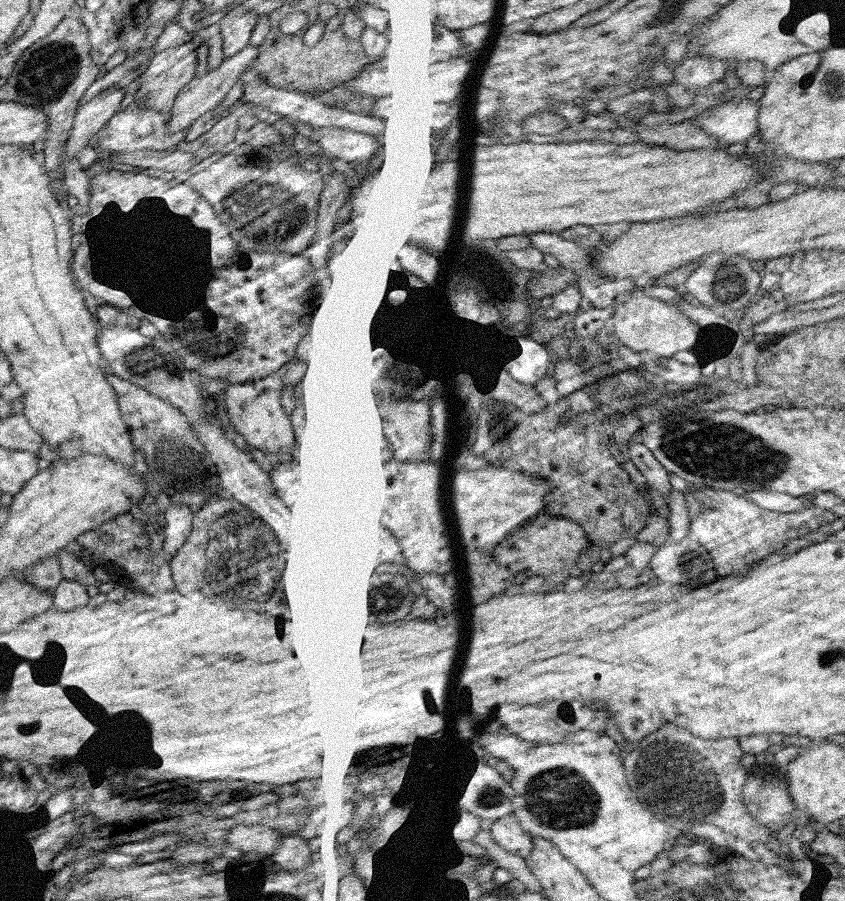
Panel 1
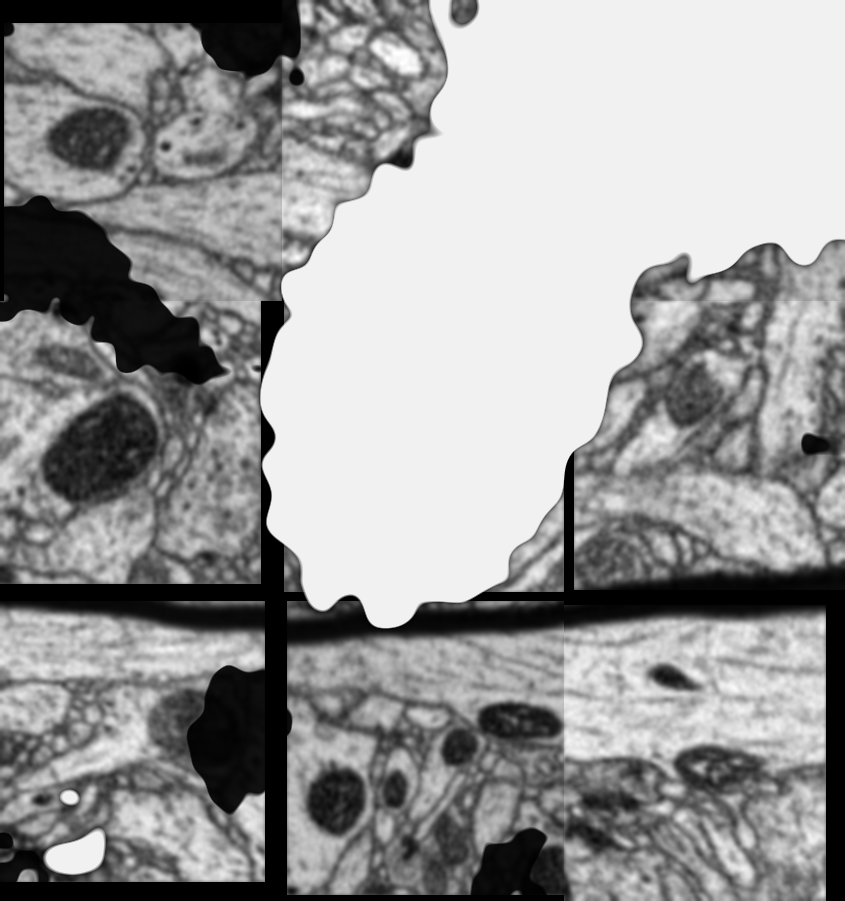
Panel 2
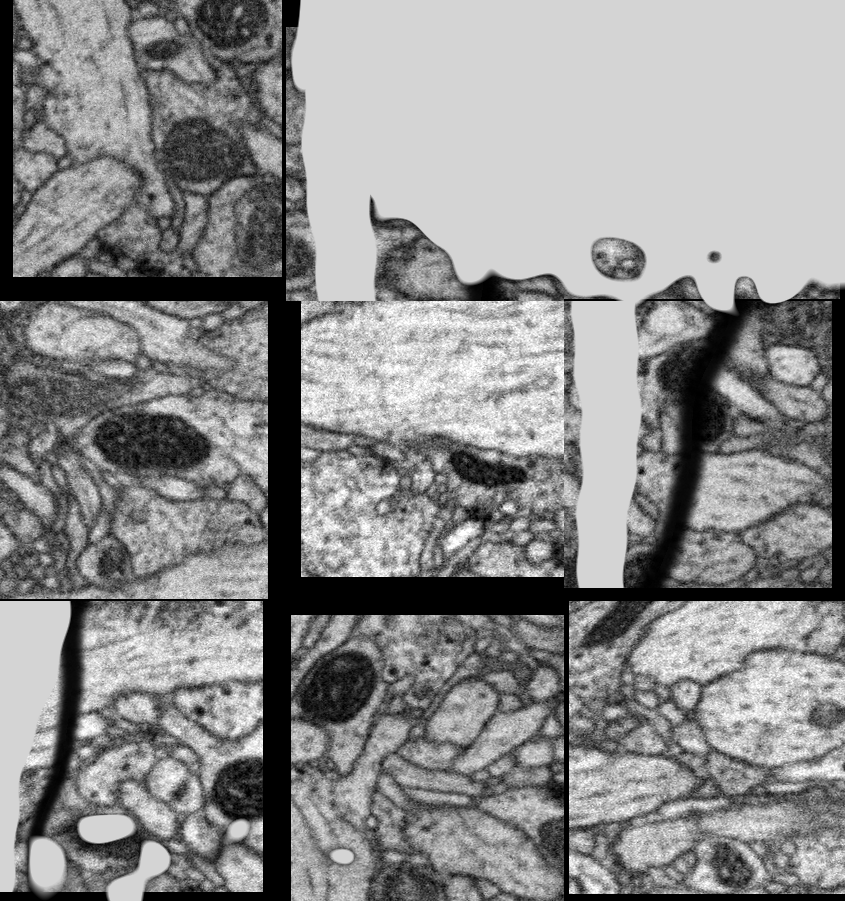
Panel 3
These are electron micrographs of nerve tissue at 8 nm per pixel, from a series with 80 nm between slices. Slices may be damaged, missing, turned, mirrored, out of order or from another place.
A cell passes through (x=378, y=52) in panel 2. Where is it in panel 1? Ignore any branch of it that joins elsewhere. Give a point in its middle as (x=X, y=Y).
(x=438, y=84)

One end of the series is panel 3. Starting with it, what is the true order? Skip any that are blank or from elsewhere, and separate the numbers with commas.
3, 1, 2

